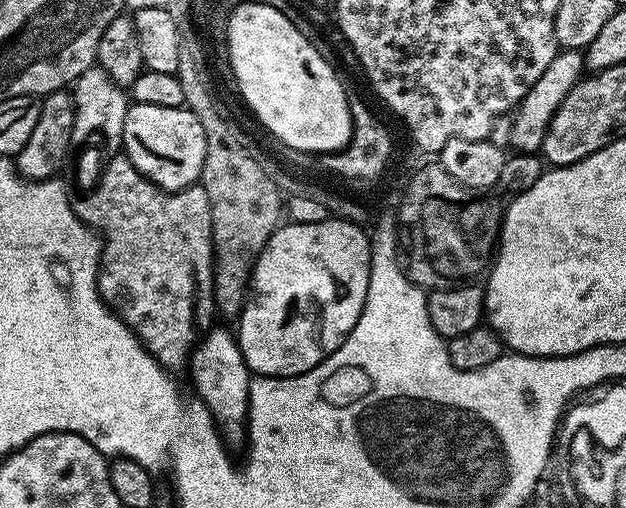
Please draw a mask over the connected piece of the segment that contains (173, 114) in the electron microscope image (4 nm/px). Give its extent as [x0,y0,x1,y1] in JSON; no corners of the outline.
[122,104,205,191]

